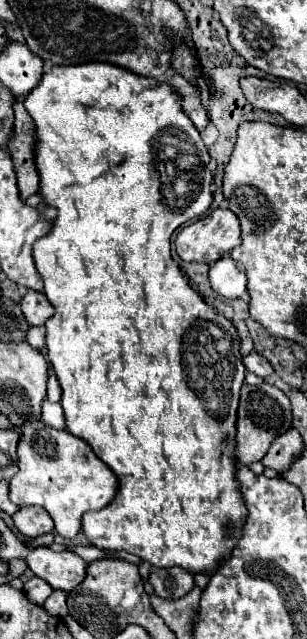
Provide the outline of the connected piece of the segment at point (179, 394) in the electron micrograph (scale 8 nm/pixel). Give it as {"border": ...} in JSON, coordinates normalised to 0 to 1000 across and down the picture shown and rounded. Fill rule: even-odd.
{"border":[[[267,99],[228,105],[189,105],[189,102],[169,105],[156,114],[143,114],[130,133],[111,142],[98,142],[98,149],[78,155],[78,167],[91,171],[98,183],[117,189],[117,211],[124,211],[117,264],[130,271],[130,302],[156,321],[189,327],[189,340],[176,346],[169,362],[111,380],[111,412],[143,440],[143,459],[182,484],[182,490],[150,502],[156,565],[169,568],[202,606],[195,634],[208,637],[215,671],[235,681],[267,684],[300,700],[300,706],[384,746],[384,768],[371,775],[378,781],[365,781],[365,787],[352,787],[319,800],[287,800],[267,809],[267,831],[280,844],[319,859],[417,862],[482,878],[489,884],[528,890],[554,890],[580,884],[619,894],[625,900],[638,897],[684,900],[749,872],[756,859],[769,856],[788,837],[788,825],[808,809],[801,787],[782,772],[782,756],[769,750],[775,731],[762,712],[762,700],[769,700],[762,662],[769,662],[782,606],[795,599],[795,571],[788,571],[782,531],[769,512],[730,493],[704,490],[691,480],[664,474],[651,459],[612,446],[612,433],[567,412],[554,399],[554,368],[586,352],[664,336],[691,315],[606,315],[599,308],[560,308],[534,315],[534,302],[521,302],[521,271],[528,271],[521,258],[528,258],[534,211],[547,211],[547,205],[599,205],[619,211],[619,218],[638,227],[658,227],[651,208],[599,180],[580,149],[567,149],[567,142],[541,130],[515,130],[508,124],[482,124],[463,117],[423,117],[423,111],[358,99]],[[619,606],[671,606],[671,612],[684,615],[645,618]]]}

